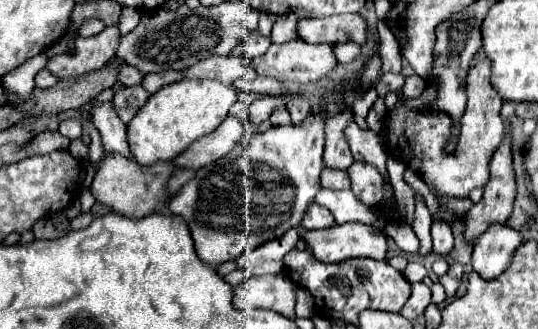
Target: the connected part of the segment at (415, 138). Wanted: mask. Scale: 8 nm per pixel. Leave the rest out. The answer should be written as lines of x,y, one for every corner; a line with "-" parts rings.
479,58
477,64
467,72
467,108
459,118
459,136
453,154
445,150
447,142
451,140
453,118
447,112
431,110
431,104
437,100
439,92
439,86
435,82
427,84
419,98
397,102
397,106
393,110
387,110
387,116
383,118
385,152
389,156
397,156
409,170
417,172
437,198
467,198
473,188
483,188
489,180
489,162
499,142
503,140
503,120
499,114
503,100
491,86
489,74
491,62
487,58

